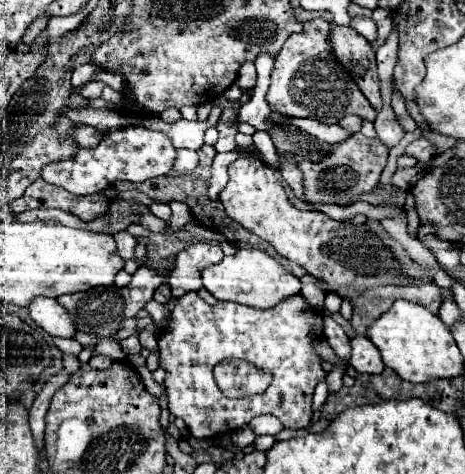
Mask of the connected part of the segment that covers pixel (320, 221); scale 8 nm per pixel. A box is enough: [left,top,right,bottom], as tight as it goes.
[220,153,406,289]

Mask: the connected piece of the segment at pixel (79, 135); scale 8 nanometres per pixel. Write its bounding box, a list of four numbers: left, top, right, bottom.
[74,125,102,149]

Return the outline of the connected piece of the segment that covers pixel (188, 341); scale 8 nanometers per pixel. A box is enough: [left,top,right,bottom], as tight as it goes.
[158,291,326,439]

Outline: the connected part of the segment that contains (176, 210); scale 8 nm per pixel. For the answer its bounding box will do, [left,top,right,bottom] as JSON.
[170,201,192,229]

